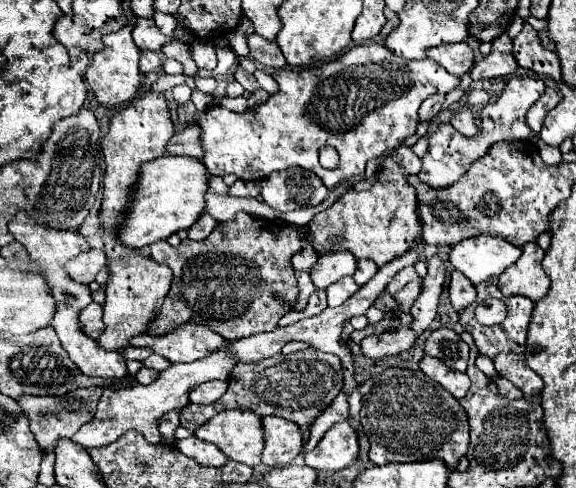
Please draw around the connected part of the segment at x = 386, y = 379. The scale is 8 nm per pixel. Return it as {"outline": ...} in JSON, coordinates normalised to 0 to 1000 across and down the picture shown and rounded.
{"outline":[[[672,752],[661,768],[655,768],[651,789],[637,809],[630,809],[630,875],[644,904],[641,941],[651,953],[668,949],[714,949],[714,945],[741,945],[752,936],[766,936],[780,961],[790,961],[793,945],[811,928],[814,912],[814,867],[811,846],[797,830],[797,822],[776,805],[762,785],[717,756]]]}

